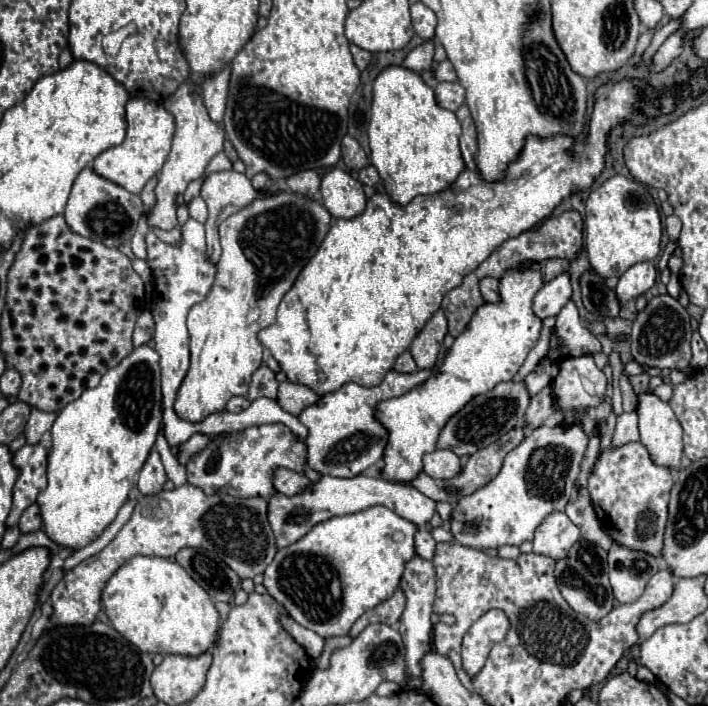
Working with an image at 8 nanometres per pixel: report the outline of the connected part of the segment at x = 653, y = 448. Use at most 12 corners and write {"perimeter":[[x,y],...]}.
{"perimeter":[[639,393],[639,433],[655,465],[679,469],[683,429]]}

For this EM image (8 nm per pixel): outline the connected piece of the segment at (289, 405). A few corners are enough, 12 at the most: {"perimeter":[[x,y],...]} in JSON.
{"perimeter":[[279,383],[277,403],[299,415],[319,395],[309,387]]}

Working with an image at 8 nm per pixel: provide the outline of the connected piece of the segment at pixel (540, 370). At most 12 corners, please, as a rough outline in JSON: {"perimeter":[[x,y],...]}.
{"perimeter":[[551,359],[541,363],[525,377],[527,393],[533,397],[551,385],[557,365]]}

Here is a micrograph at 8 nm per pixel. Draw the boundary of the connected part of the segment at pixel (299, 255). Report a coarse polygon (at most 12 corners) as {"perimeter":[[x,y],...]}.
{"perimeter":[[277,187],[231,215],[187,317],[185,421],[247,395],[257,333],[329,231]]}

